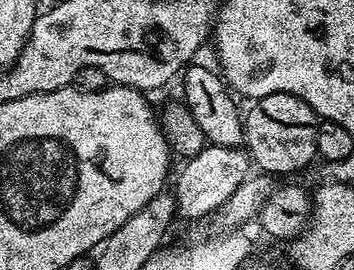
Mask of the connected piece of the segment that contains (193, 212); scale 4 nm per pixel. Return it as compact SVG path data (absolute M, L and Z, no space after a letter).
M208 144L202 150L202 154L194 154L194 158L183 161L184 169L176 180L176 210L179 219L200 220L203 216L219 213L220 208L246 182L254 165L252 157L248 155L243 147L227 148L226 146L214 146Z

